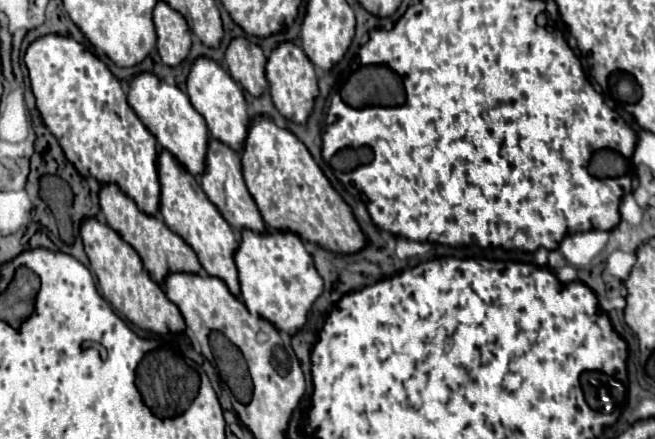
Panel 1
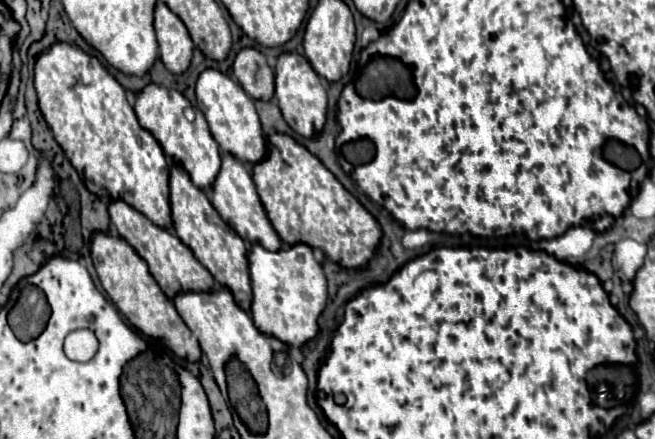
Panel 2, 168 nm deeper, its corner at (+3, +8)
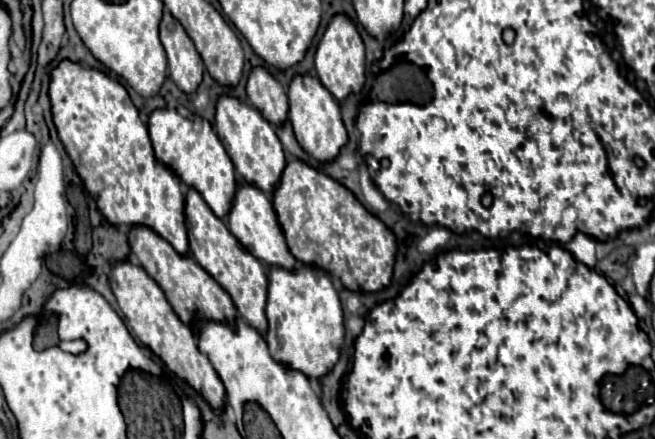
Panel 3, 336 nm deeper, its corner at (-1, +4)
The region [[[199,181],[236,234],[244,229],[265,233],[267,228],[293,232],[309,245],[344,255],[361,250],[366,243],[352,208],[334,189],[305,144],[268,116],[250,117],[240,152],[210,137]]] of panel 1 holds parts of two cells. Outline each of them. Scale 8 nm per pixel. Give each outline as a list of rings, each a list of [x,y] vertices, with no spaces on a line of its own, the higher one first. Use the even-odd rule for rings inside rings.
[[[268,116],[250,117],[245,144],[240,150],[241,170],[249,194],[255,200],[257,209],[268,229],[293,232],[309,245],[321,246],[339,254],[351,254],[363,248],[366,236],[360,230],[352,208],[345,202],[326,178],[324,172],[308,152],[305,144],[287,128],[280,128]]]
[[[210,137],[205,156],[205,167],[199,176],[199,181],[207,198],[217,206],[217,210],[221,212],[221,216],[225,218],[234,233],[240,234],[244,229],[250,229],[253,232],[266,232],[267,227],[263,217],[245,185],[238,151],[223,144],[220,140]]]

